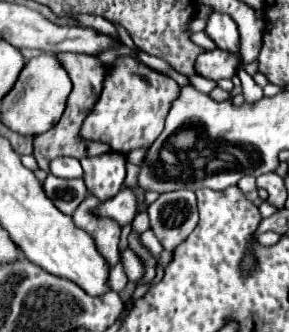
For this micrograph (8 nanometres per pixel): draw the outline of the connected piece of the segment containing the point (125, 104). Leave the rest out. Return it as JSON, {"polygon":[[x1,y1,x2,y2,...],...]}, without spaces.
{"polygon":[[120,58,110,68,100,100,82,124,82,138,108,142,120,154,128,154,134,148,148,148,164,130,164,118,178,90,178,84,168,76,132,58]]}

